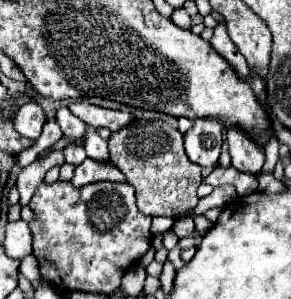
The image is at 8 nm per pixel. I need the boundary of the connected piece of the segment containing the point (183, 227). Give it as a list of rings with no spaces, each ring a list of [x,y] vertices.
[[[187,217],[187,219],[177,219],[175,225],[173,225],[173,233],[177,237],[187,237],[195,231],[195,223],[193,223],[193,217]]]

